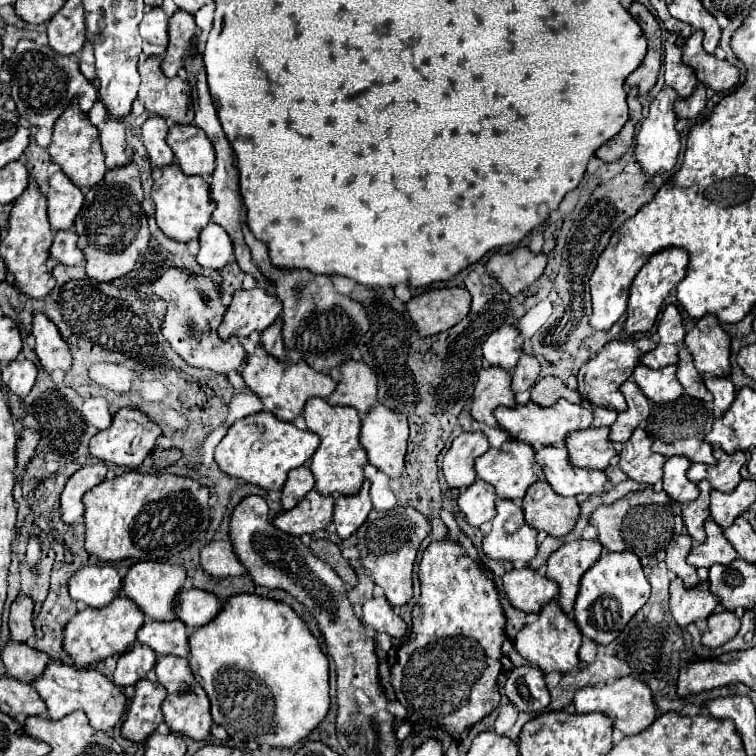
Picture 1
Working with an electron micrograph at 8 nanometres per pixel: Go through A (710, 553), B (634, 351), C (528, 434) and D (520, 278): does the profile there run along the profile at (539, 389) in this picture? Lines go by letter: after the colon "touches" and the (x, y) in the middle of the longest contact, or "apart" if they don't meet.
A: apart
B: touches (580, 394)
C: touches (555, 402)
D: apart

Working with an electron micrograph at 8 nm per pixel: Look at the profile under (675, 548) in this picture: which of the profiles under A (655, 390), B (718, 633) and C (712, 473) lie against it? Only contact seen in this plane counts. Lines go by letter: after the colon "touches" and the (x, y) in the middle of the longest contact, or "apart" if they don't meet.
A: apart
B: apart
C: apart

